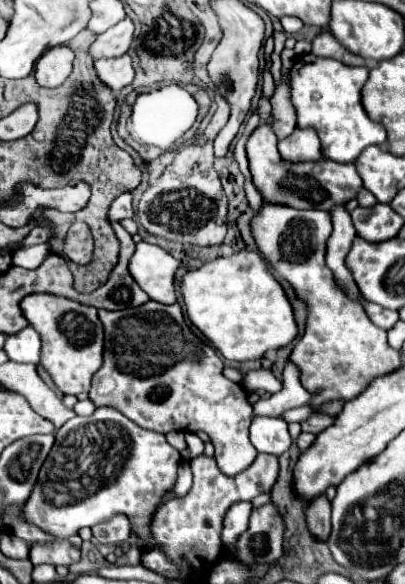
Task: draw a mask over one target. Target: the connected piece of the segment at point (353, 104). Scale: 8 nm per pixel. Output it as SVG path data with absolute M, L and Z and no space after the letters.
M313 53L297 57L291 69L291 101L297 109L297 125L313 127L323 143L323 155L333 161L353 163L365 147L381 145L387 139L383 125L371 121L361 105L361 87L367 77L367 67L351 67Z

